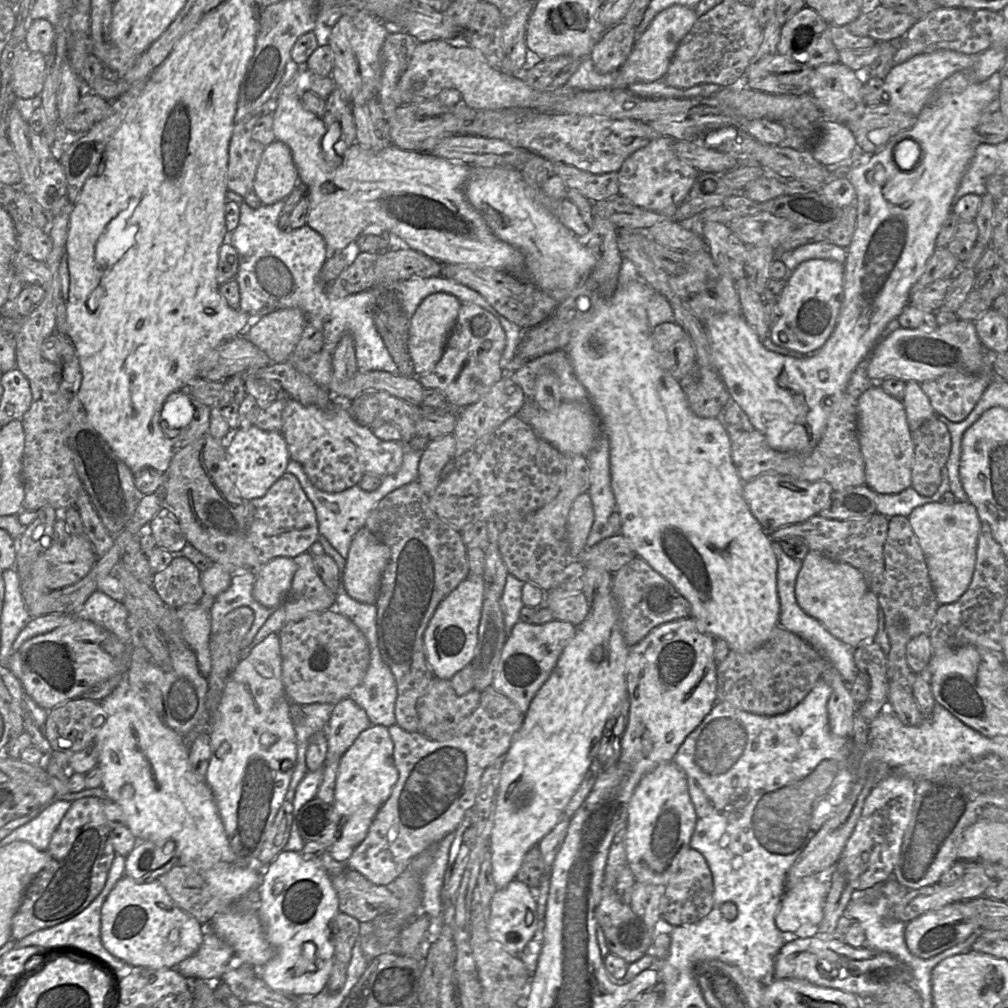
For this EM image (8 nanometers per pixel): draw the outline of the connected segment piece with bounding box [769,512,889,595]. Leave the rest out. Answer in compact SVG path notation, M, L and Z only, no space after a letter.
M876 512L864 518L851 520L828 519L814 516L809 520L781 527L769 534L771 540L781 541L789 537L801 537L811 551L817 551L828 558L844 562L858 569L869 587L879 594L885 579L884 544L887 539L889 519Z

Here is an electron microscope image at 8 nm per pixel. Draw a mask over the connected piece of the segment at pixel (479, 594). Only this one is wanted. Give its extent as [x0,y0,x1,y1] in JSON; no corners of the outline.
[424,574,484,680]

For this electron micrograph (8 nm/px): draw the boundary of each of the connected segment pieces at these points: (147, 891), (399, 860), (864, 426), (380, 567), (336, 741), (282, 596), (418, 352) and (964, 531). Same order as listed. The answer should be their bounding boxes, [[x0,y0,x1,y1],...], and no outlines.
[[102,875,204,969],[346,685,524,886],[857,384,914,494],[344,527,389,604],[325,698,371,761],[253,557,295,608],[408,293,460,375],[908,502,983,605]]

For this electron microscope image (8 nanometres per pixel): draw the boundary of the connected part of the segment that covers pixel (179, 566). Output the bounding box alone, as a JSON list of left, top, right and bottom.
[153,557,204,608]

